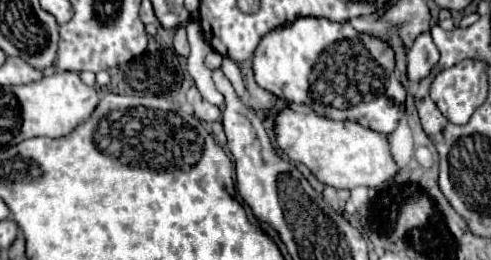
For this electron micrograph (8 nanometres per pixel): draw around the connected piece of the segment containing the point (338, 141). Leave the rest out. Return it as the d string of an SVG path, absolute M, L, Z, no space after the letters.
M291 104L287 110L279 112L275 122L275 134L277 146L289 156L291 162L305 164L323 184L350 190L345 206L345 211L350 214L355 214L359 208L367 206L371 196L377 194L377 188L381 184L387 184L399 172L385 134L363 128L357 122L337 122L323 118L315 114L311 106Z

